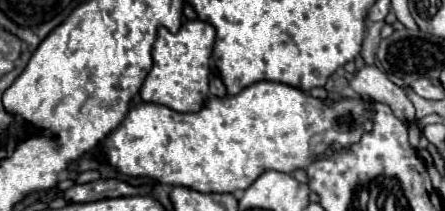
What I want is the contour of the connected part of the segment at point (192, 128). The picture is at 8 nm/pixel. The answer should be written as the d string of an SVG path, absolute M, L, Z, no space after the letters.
M259 81L237 95L221 99L209 97L195 113L179 113L165 105L145 101L139 105L133 103L119 127L99 143L93 157L109 163L117 173L129 177L149 177L161 185L183 185L201 193L233 193L237 189L247 189L247 185L251 185L251 181L267 169L283 173L305 169L311 161L329 155L333 145L347 147L357 143L365 131L371 131L371 127L373 121L367 99L351 97L327 105L301 89L273 81Z

